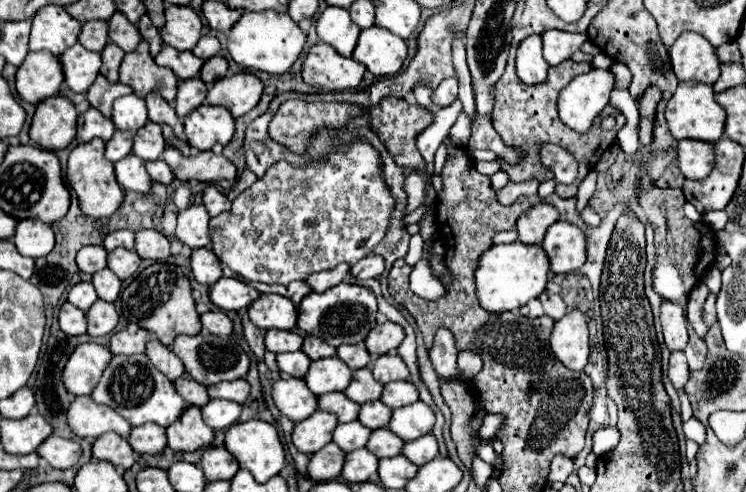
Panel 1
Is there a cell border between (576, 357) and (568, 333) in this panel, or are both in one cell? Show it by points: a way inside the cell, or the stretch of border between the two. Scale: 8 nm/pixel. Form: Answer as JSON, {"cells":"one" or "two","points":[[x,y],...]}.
{"cells":"one","points":[[575,345]]}

